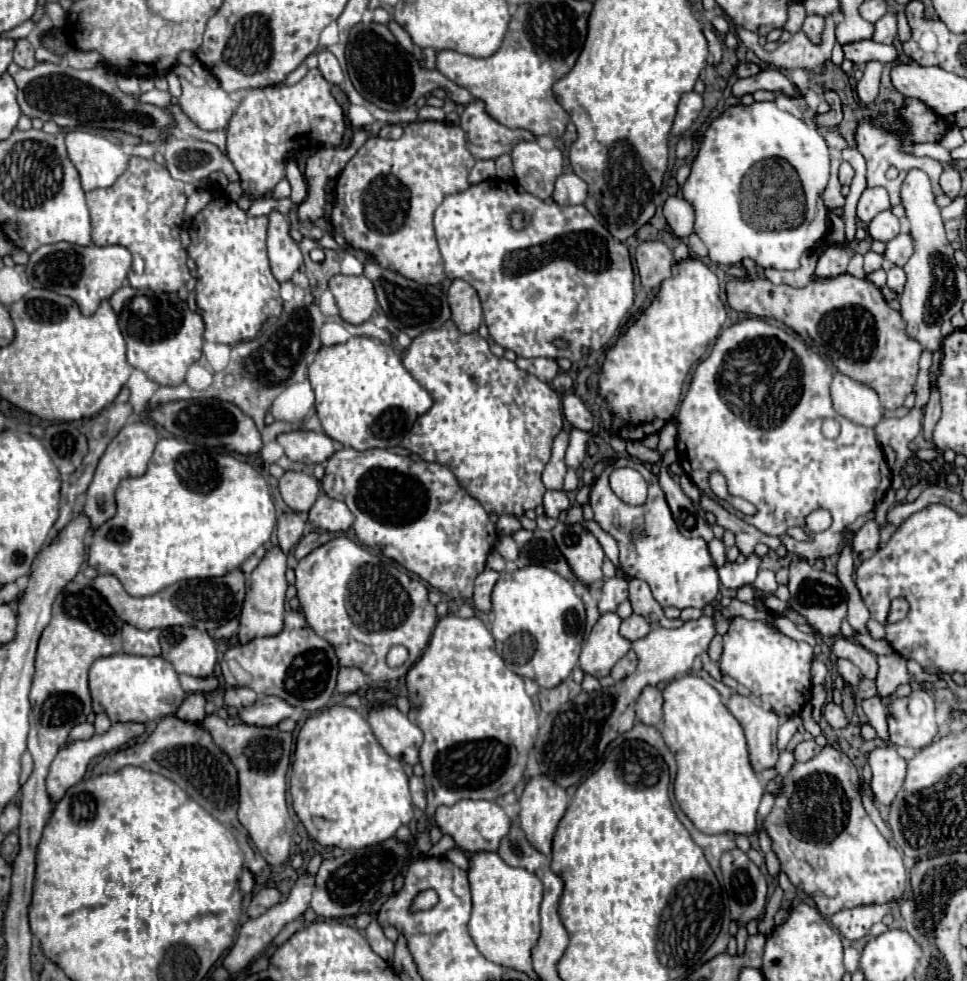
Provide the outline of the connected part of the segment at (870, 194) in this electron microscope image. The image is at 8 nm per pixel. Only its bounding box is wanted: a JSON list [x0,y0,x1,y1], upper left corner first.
[857,188,889,222]

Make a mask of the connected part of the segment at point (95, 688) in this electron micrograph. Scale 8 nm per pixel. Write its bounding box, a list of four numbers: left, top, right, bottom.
[89,652,185,722]

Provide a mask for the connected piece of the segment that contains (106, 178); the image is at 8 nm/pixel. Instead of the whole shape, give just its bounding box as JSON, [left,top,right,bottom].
[65,129,129,190]

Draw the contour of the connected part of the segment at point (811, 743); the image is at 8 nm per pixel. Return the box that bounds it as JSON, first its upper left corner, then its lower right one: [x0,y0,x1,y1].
[795,738,821,762]

